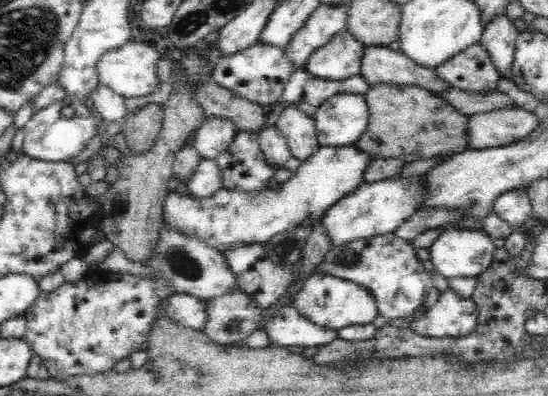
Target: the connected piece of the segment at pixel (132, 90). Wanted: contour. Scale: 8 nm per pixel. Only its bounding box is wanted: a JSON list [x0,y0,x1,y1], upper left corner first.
[96,43,160,98]

